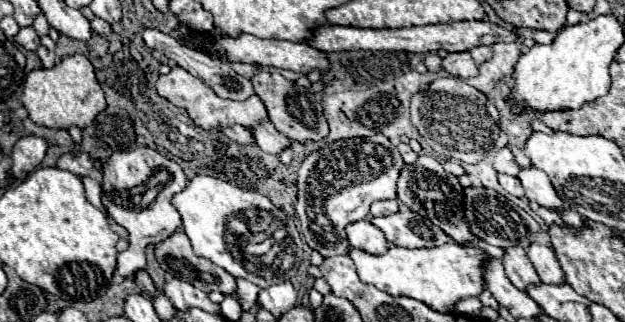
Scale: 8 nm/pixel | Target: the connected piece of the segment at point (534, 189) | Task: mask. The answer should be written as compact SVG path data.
M526 167L526 169L520 169L518 179L522 181L522 185L526 189L526 197L530 201L562 215L562 211L564 211L562 199L556 195L556 191L554 191L554 187L544 171L540 171L536 167Z

